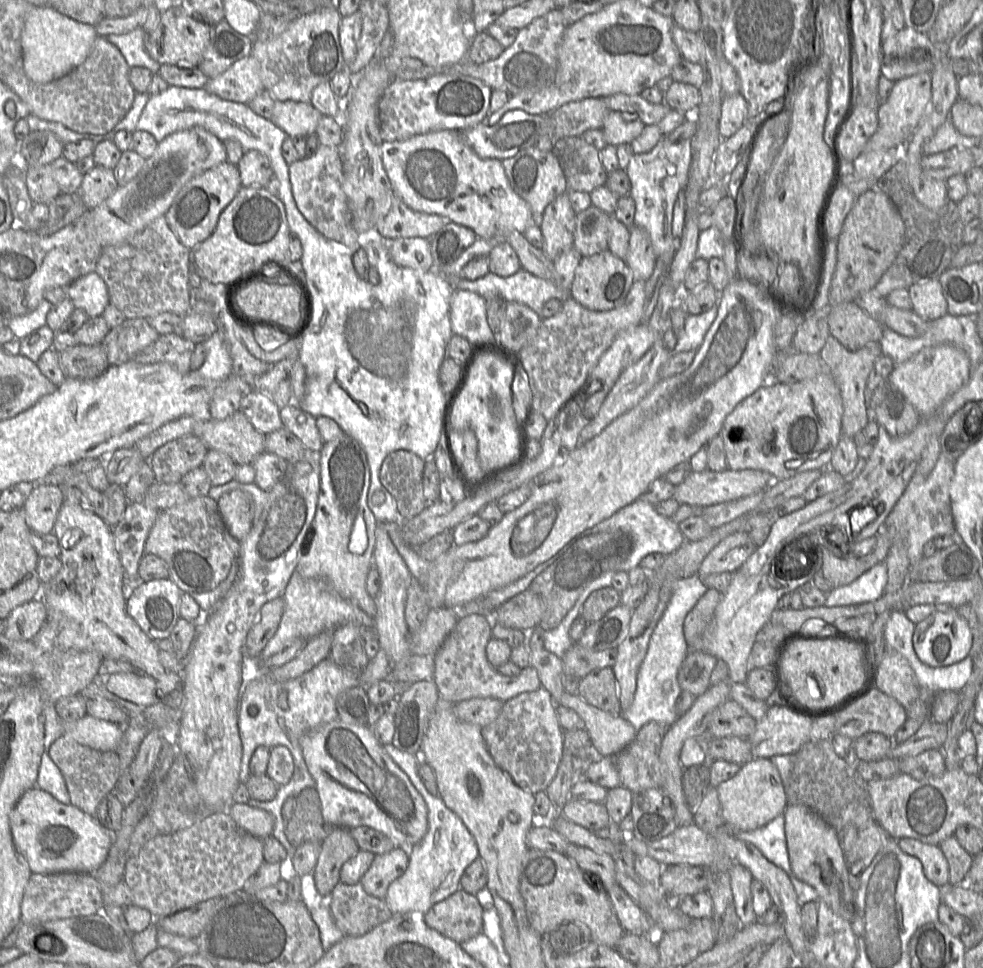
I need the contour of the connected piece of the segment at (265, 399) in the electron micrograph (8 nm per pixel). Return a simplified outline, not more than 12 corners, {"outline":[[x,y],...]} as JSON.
{"outline":[[246,392],[240,411],[263,435],[283,427],[268,395]]}

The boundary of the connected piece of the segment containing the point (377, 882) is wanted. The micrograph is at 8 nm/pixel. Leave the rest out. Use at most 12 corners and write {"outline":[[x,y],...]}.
{"outline":[[409,850],[376,855],[359,882],[384,900],[389,885],[404,874]]}

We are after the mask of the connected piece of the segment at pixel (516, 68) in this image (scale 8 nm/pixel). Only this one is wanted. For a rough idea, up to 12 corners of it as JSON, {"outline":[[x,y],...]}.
{"outline":[[555,8],[521,28],[495,60],[400,67],[393,80],[480,79],[511,96],[555,79],[567,27]]}

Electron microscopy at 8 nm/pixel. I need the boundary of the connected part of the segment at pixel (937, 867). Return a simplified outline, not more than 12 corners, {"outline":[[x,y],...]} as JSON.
{"outline":[[912,838],[897,840],[918,858],[926,878],[949,884],[949,865],[939,845]]}

